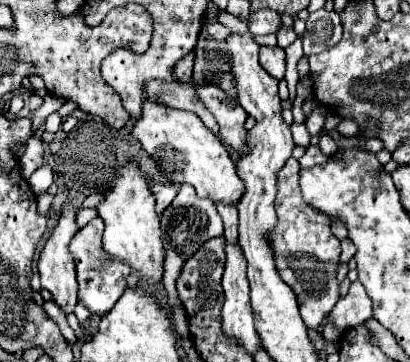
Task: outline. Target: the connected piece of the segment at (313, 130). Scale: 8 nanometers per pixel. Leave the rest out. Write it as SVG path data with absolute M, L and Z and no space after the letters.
M319 105L319 107L311 113L311 117L305 121L305 123L307 123L307 131L309 131L311 135L319 135L319 133L321 133L325 115L327 115L327 109L325 109L323 105Z

